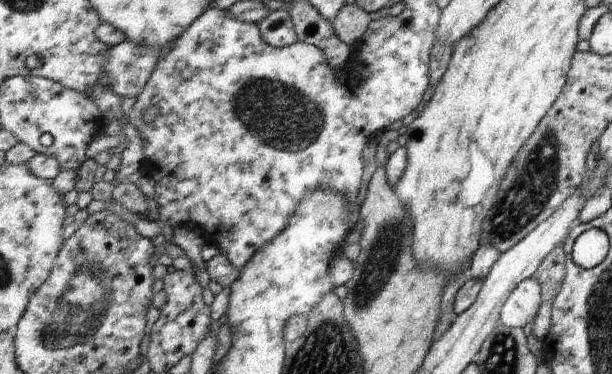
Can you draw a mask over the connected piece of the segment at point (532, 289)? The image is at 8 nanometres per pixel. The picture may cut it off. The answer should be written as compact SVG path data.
M526 279L504 301L500 309L500 325L506 329L524 329L528 323L534 323L538 307L542 303L540 287L534 279Z

